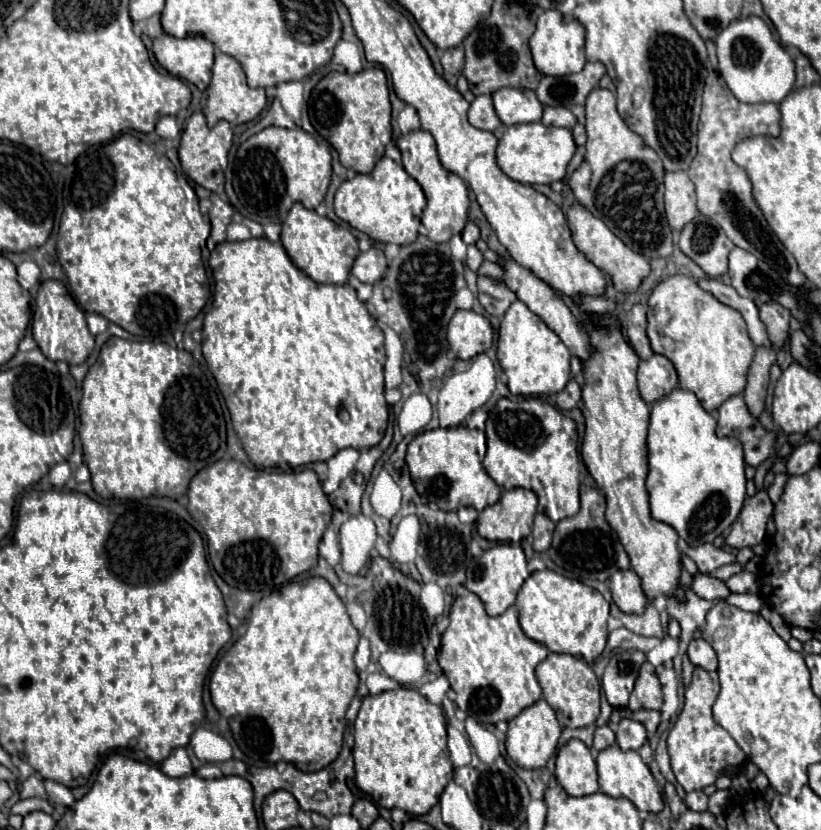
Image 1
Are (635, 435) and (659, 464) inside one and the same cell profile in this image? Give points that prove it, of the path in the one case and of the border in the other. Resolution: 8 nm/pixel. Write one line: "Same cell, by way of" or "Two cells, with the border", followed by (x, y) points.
Two cells, with the border (651, 405), (651, 410), (649, 413), (649, 430), (647, 435), (649, 472), (648, 477), (646, 478), (646, 488), (649, 494), (650, 516), (654, 519)

